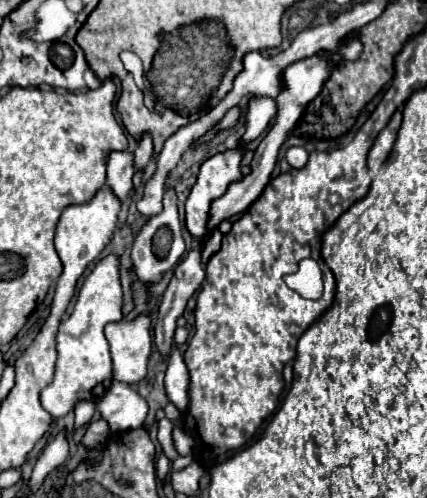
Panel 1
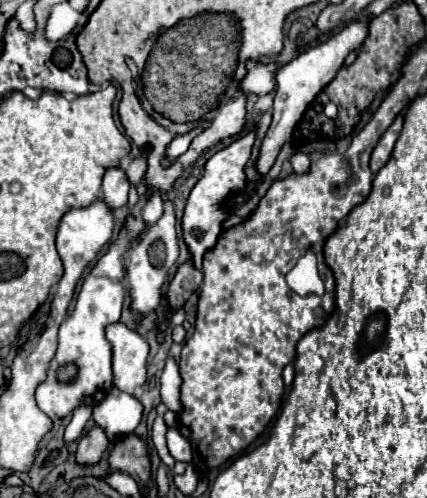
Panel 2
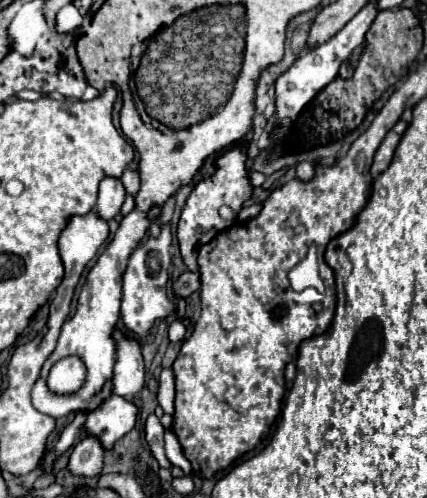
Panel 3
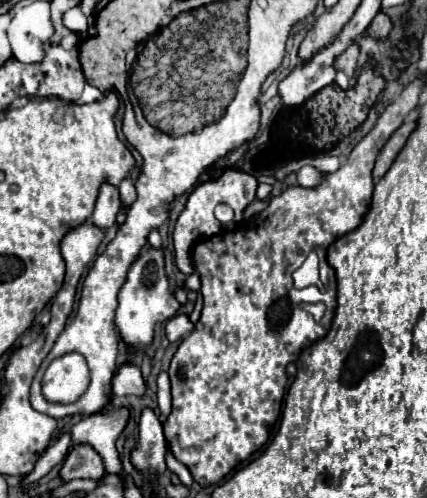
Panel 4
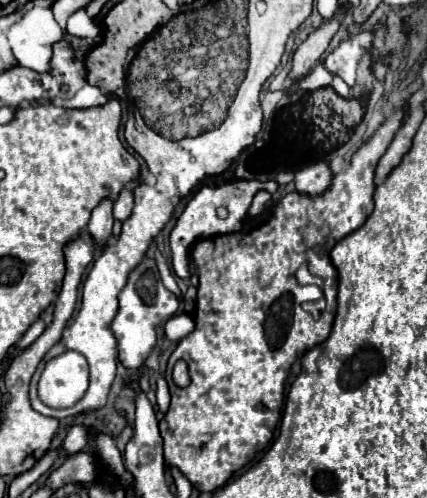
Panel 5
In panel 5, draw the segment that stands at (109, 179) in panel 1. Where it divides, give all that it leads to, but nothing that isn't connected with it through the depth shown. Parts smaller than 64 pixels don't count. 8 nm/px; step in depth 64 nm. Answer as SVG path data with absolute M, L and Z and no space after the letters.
M102 200L94 210L92 210L92 218L88 222L86 232L90 234L94 246L104 246L108 242L108 238L112 236L112 202L110 200Z

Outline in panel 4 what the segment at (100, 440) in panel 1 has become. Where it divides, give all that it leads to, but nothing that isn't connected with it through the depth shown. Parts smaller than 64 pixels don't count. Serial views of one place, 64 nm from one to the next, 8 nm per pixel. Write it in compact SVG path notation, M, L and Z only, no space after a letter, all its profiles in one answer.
M88 444L74 446L68 454L66 460L60 468L60 478L62 482L70 482L74 478L90 478L90 480L100 480L104 476L104 464Z

